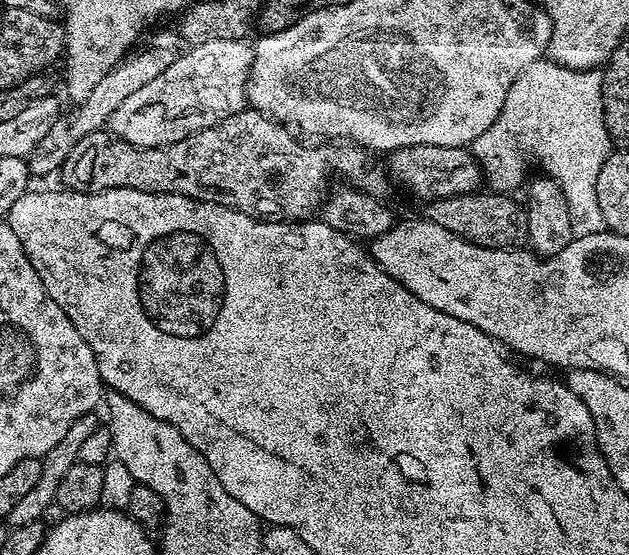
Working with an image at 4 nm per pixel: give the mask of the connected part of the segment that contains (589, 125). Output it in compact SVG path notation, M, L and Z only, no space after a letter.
M537 58L518 74L494 124L476 138L472 145L481 173L486 177L487 187L493 193L508 194L520 184L522 186L528 160L534 158L543 169L541 171L562 190L570 212L572 234L578 238L603 233L606 228L596 190L598 173L612 153L612 141L605 126L601 100L602 78L603 73L599 69L572 70L557 65L550 58Z

